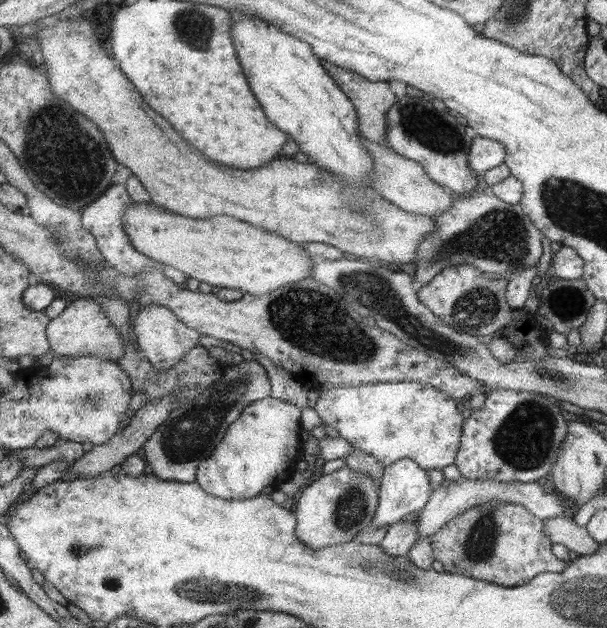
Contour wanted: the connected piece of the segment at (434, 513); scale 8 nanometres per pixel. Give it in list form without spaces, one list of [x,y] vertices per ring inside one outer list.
[[[463,480],[460,483],[450,484],[446,488],[435,489],[428,501],[419,509],[415,520],[416,540],[426,539],[440,529],[447,521],[454,516],[464,513],[471,507],[486,503],[488,501],[498,501],[500,503],[513,503],[525,506],[534,517],[545,520],[556,516],[573,515],[569,506],[564,504],[562,497],[557,497],[556,493],[545,494],[538,482],[496,482],[492,480]]]

